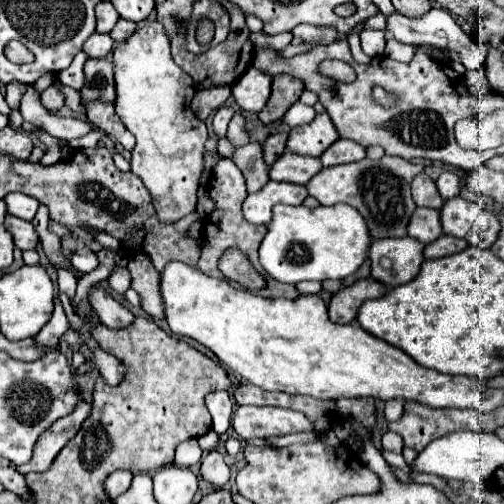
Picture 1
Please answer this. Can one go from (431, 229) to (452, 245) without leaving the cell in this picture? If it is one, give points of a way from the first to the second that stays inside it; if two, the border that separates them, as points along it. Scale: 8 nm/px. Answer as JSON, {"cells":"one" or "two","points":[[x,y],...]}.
{"cells":"two","points":[[426,246],[429,243],[436,241],[439,237],[441,237],[441,235],[444,234]]}

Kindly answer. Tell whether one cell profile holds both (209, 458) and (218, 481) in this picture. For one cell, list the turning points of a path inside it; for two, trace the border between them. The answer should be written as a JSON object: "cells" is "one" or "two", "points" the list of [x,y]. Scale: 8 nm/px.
{"cells":"one","points":[[209,470]]}

